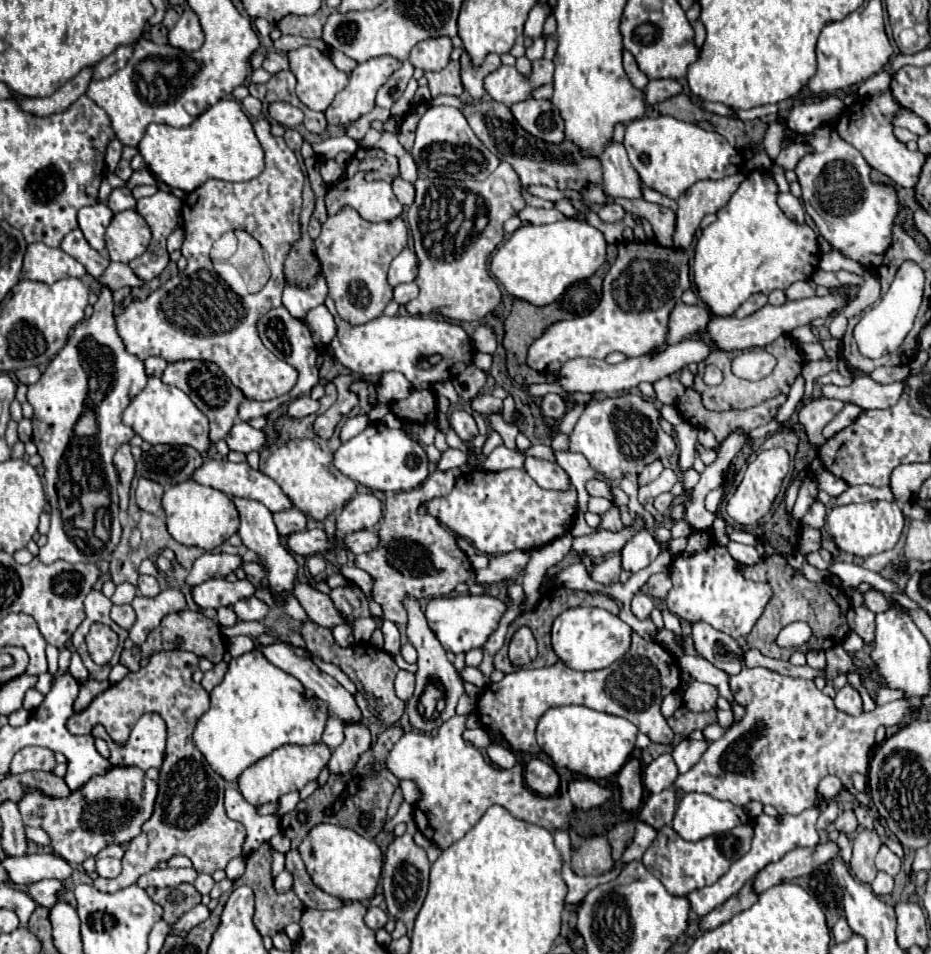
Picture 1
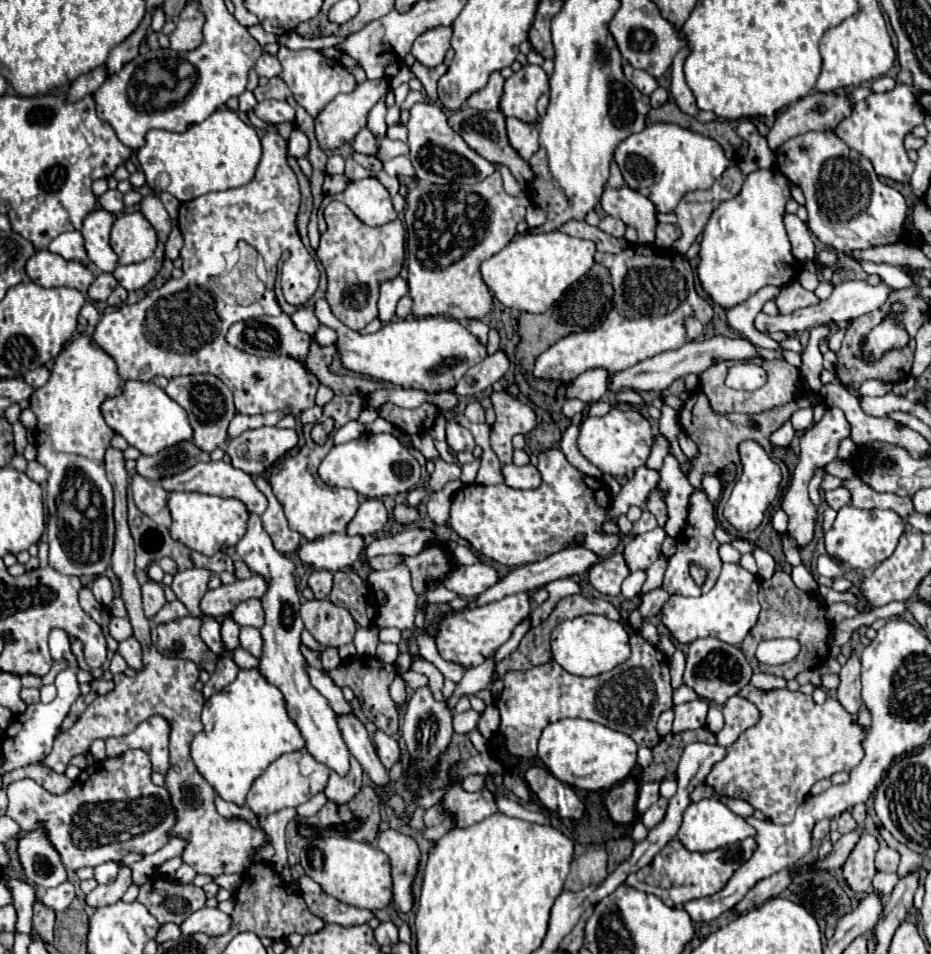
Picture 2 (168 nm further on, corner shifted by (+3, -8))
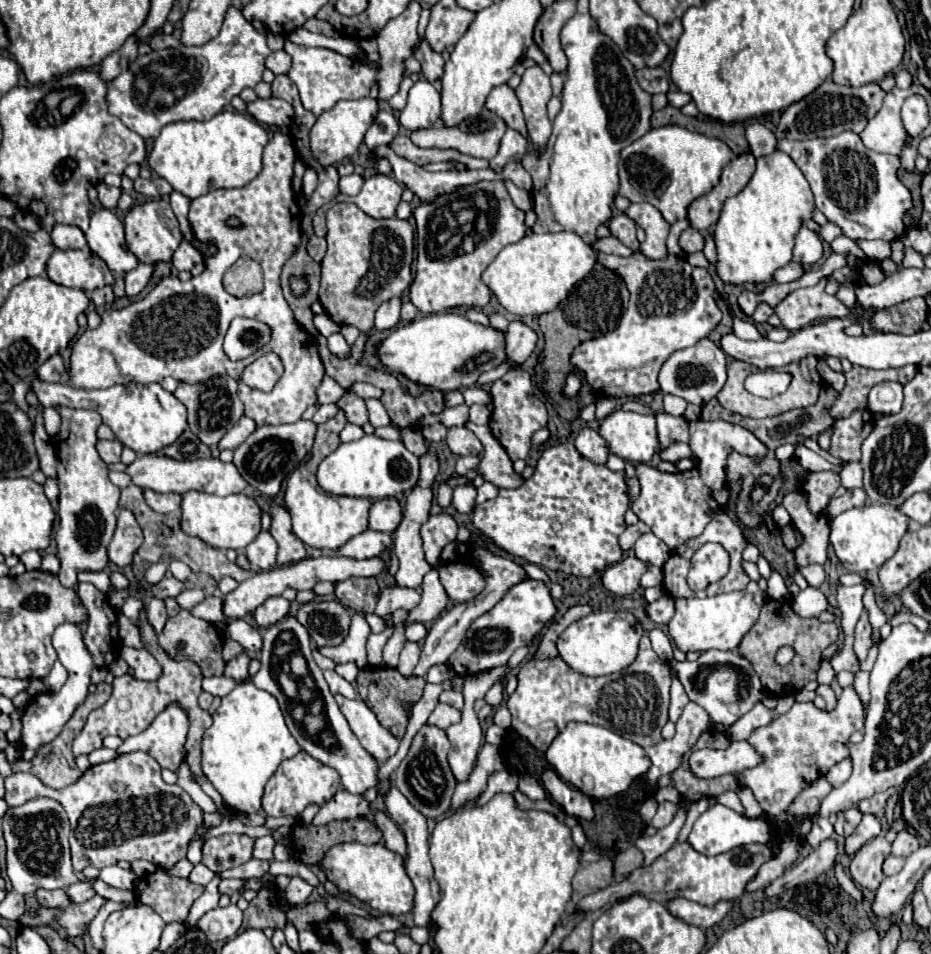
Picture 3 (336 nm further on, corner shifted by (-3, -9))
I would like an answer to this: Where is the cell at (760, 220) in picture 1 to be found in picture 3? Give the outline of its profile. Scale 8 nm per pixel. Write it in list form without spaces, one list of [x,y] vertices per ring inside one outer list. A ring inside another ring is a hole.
[[[775,150],[771,156],[757,158],[757,170],[751,178],[751,182],[733,198],[725,200],[721,216],[715,224],[713,236],[715,236],[715,246],[717,246],[717,262],[715,262],[715,272],[725,284],[765,284],[773,280],[775,270],[783,268],[785,264],[791,262],[791,252],[793,252],[793,242],[795,234],[801,228],[801,222],[805,218],[811,218],[815,204],[813,204],[813,194],[809,188],[809,182],[801,174],[801,170],[793,164],[793,160]]]

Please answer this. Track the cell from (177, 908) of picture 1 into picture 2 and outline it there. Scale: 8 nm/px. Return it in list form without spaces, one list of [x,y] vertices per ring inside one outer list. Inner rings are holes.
[[[153,875],[139,887],[137,901],[143,903],[161,925],[163,923],[181,925],[191,913],[195,913],[205,905],[207,897],[201,887],[183,885]]]

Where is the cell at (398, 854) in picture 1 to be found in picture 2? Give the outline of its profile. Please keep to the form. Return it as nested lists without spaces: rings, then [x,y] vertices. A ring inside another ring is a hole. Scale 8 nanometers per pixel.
[[[385,829],[377,837],[377,847],[389,855],[391,859],[391,875],[393,875],[393,903],[399,911],[411,911],[413,895],[411,895],[411,883],[417,873],[419,863],[419,847],[417,843],[395,831]]]

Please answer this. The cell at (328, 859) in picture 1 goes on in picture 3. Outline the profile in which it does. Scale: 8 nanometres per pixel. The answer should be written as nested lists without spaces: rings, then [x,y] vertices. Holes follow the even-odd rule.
[[[343,842],[329,848],[321,860],[325,878],[339,890],[349,892],[371,910],[381,914],[401,916],[413,908],[413,884],[405,872],[403,858],[381,844],[365,846],[359,842]]]

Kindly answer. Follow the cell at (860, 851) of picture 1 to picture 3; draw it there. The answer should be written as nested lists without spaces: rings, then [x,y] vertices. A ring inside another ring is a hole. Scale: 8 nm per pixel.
[[[877,836],[869,840],[853,858],[851,862],[851,876],[853,882],[867,890],[877,890],[883,880],[883,860],[889,856],[891,844],[885,840],[885,836]]]

